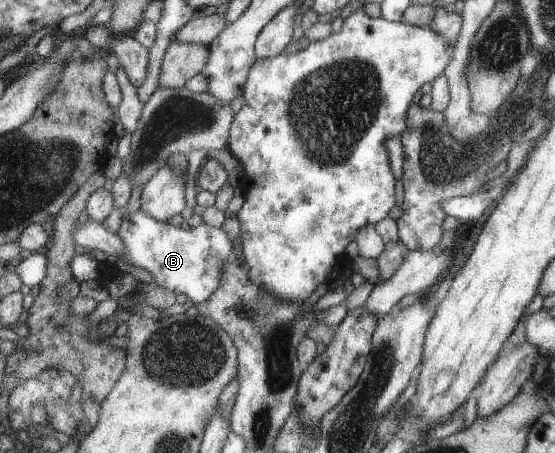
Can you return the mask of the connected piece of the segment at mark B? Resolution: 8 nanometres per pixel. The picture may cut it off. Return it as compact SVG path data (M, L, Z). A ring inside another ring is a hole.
M144 211L125 214L121 219L118 237L125 245L121 261L149 271L155 283L173 293L187 295L189 304L199 305L207 302L221 285L225 266L228 265L233 252L233 240L222 228L216 228L203 222L197 227L183 229L153 219Z

